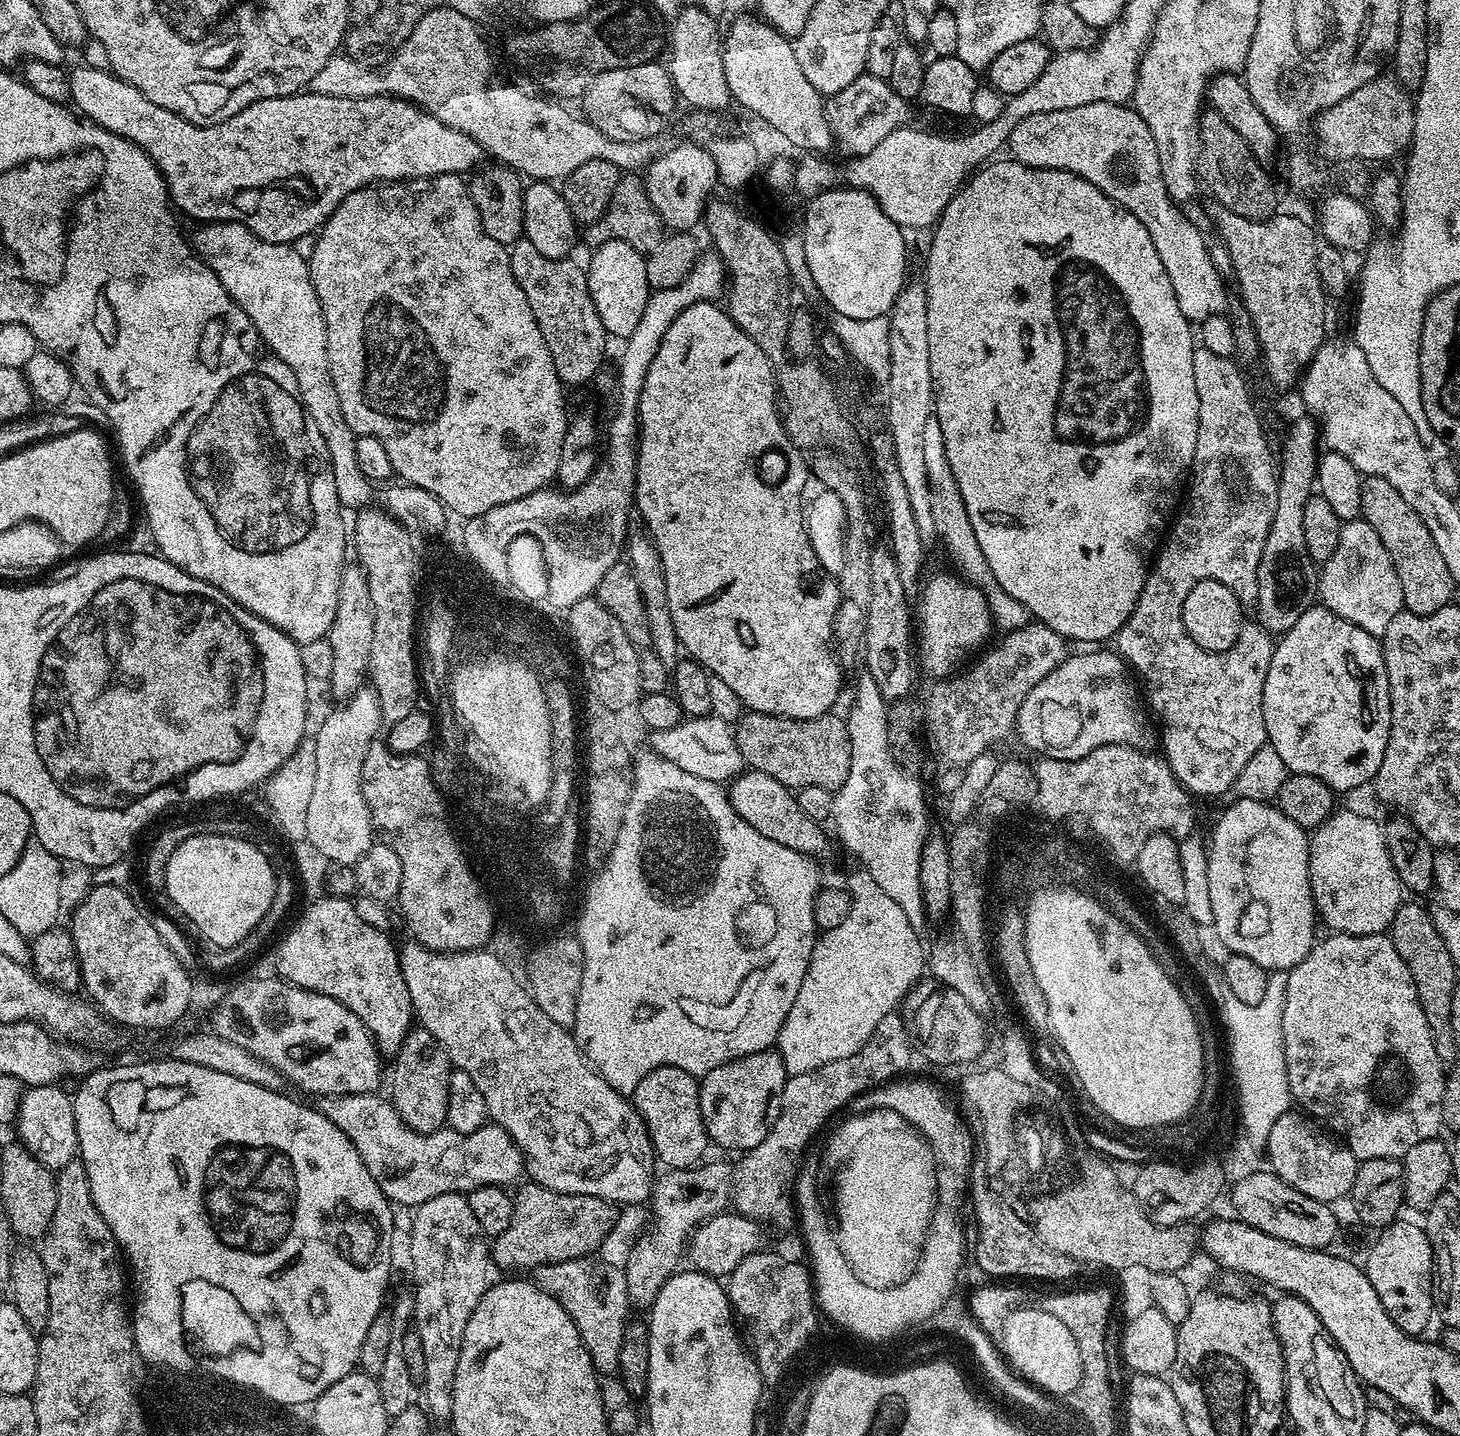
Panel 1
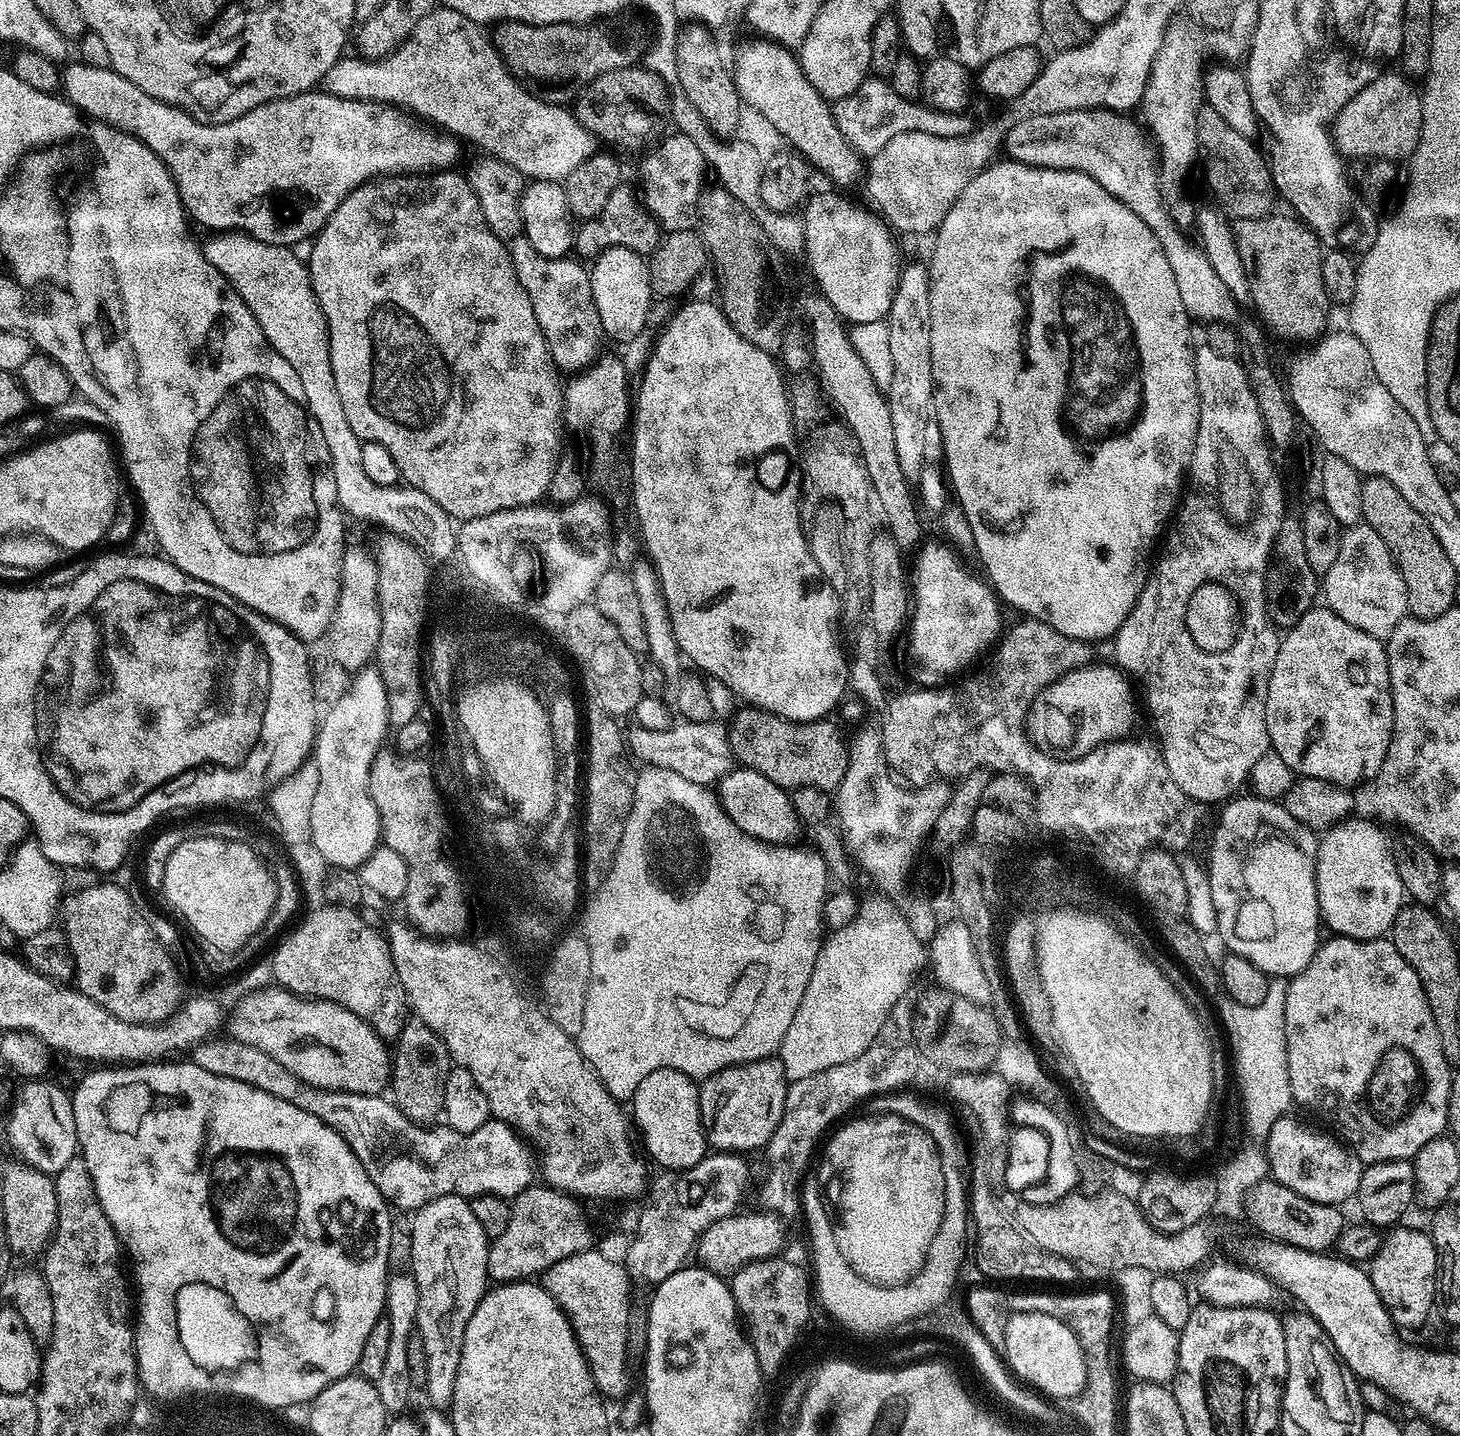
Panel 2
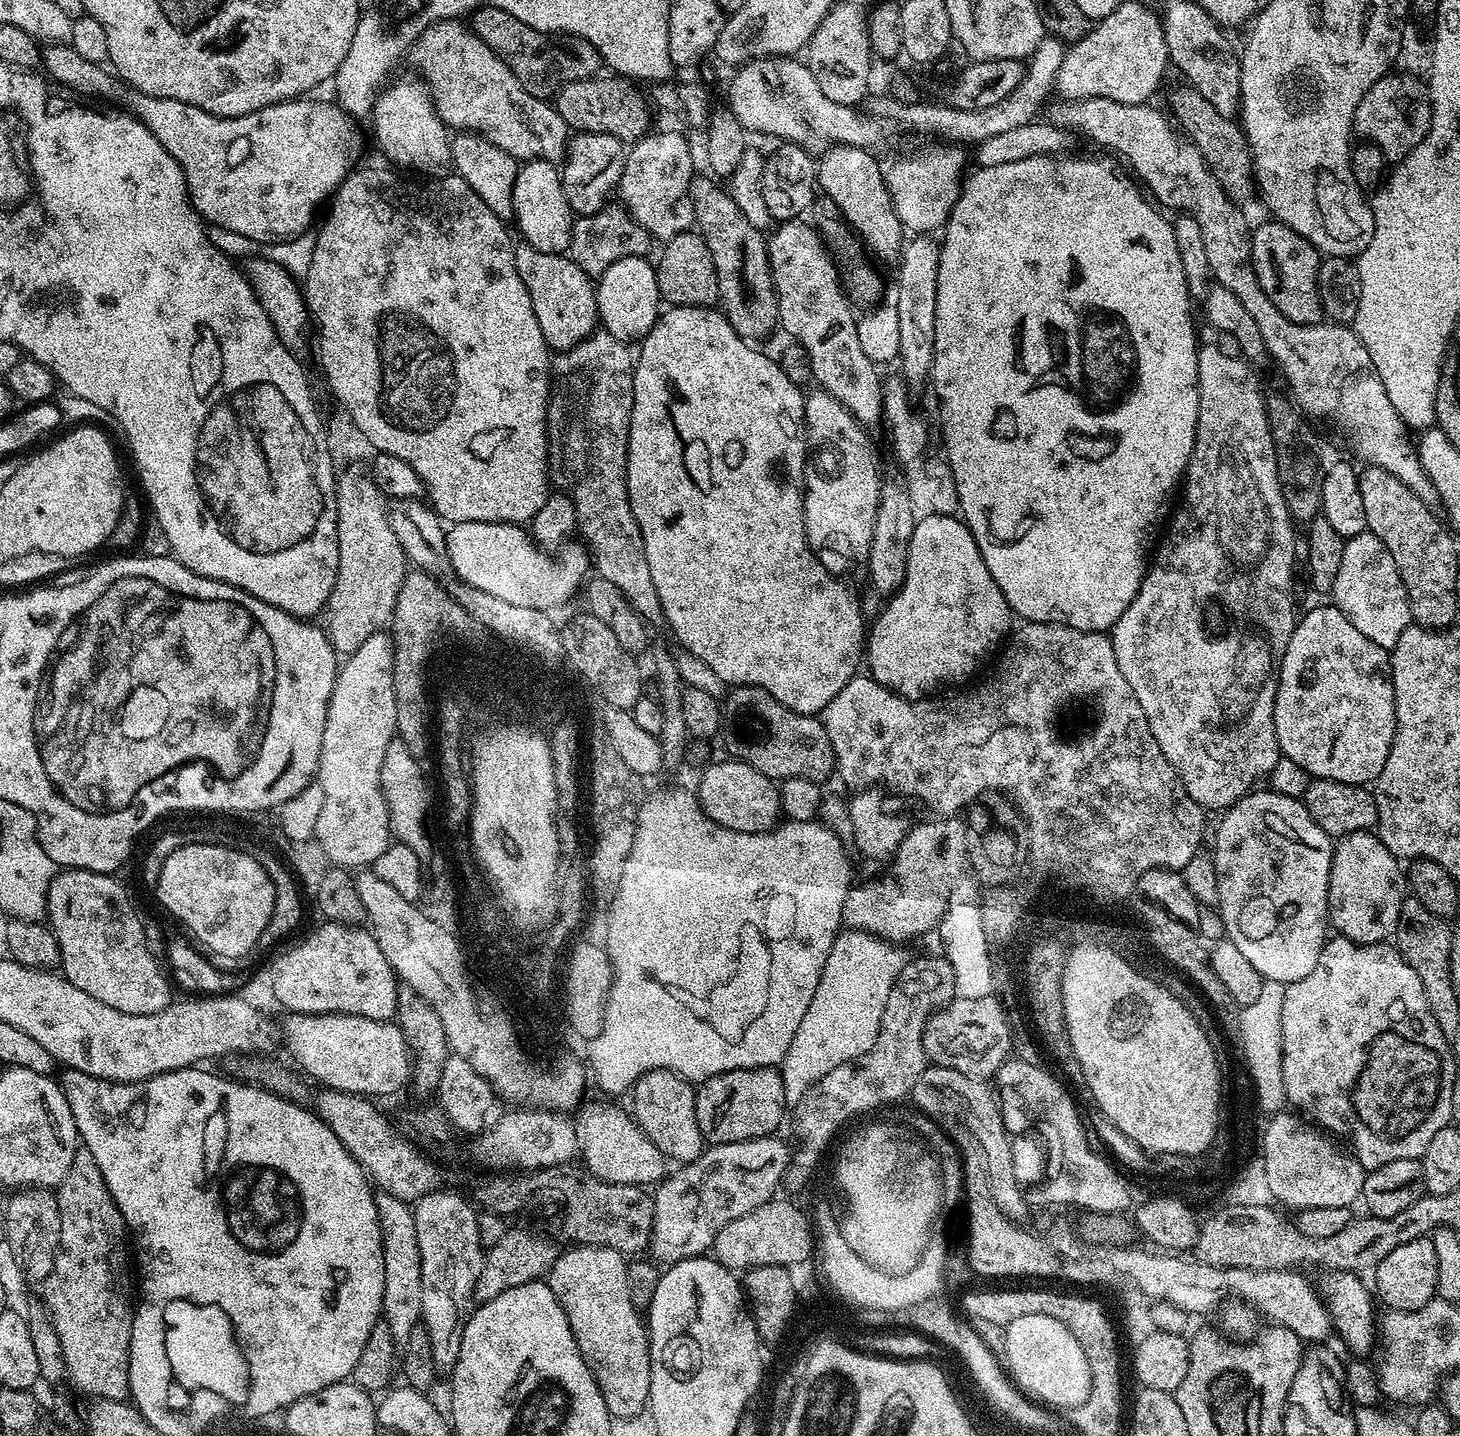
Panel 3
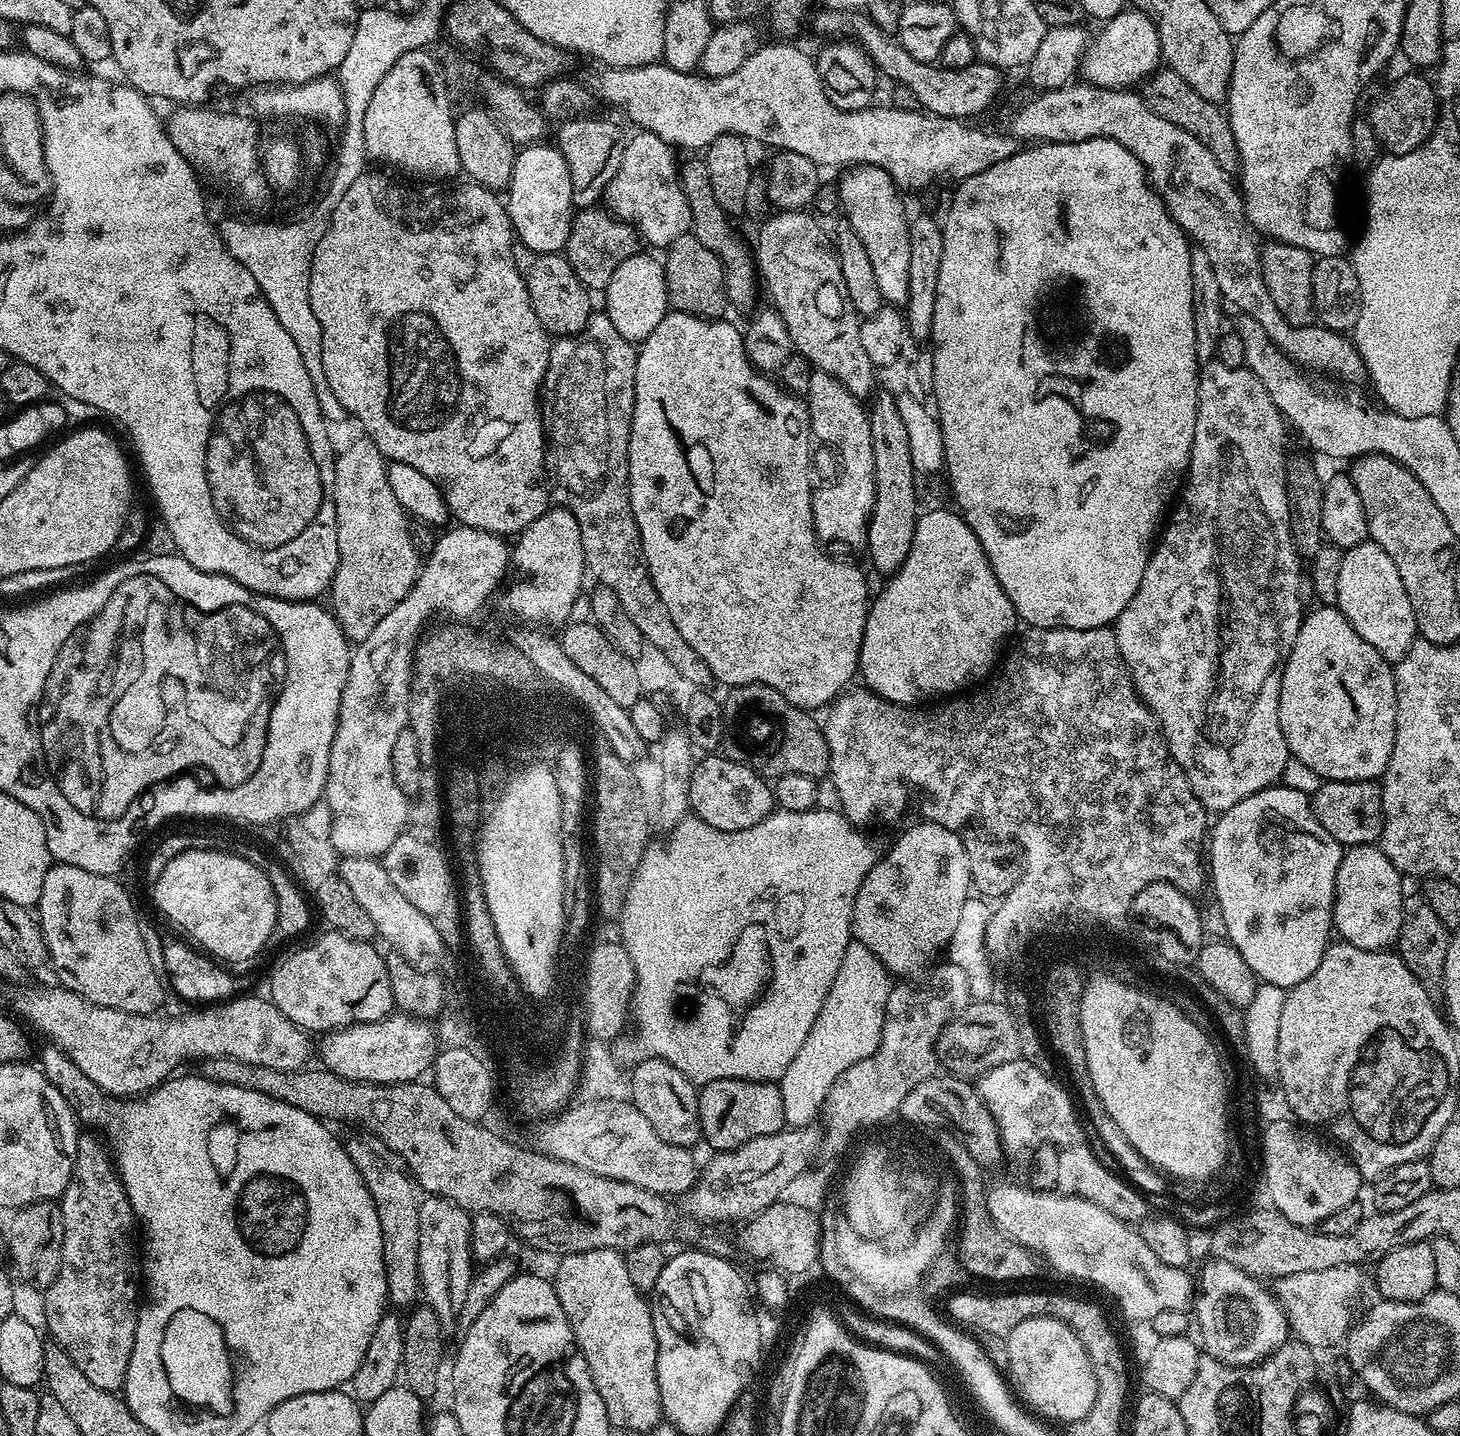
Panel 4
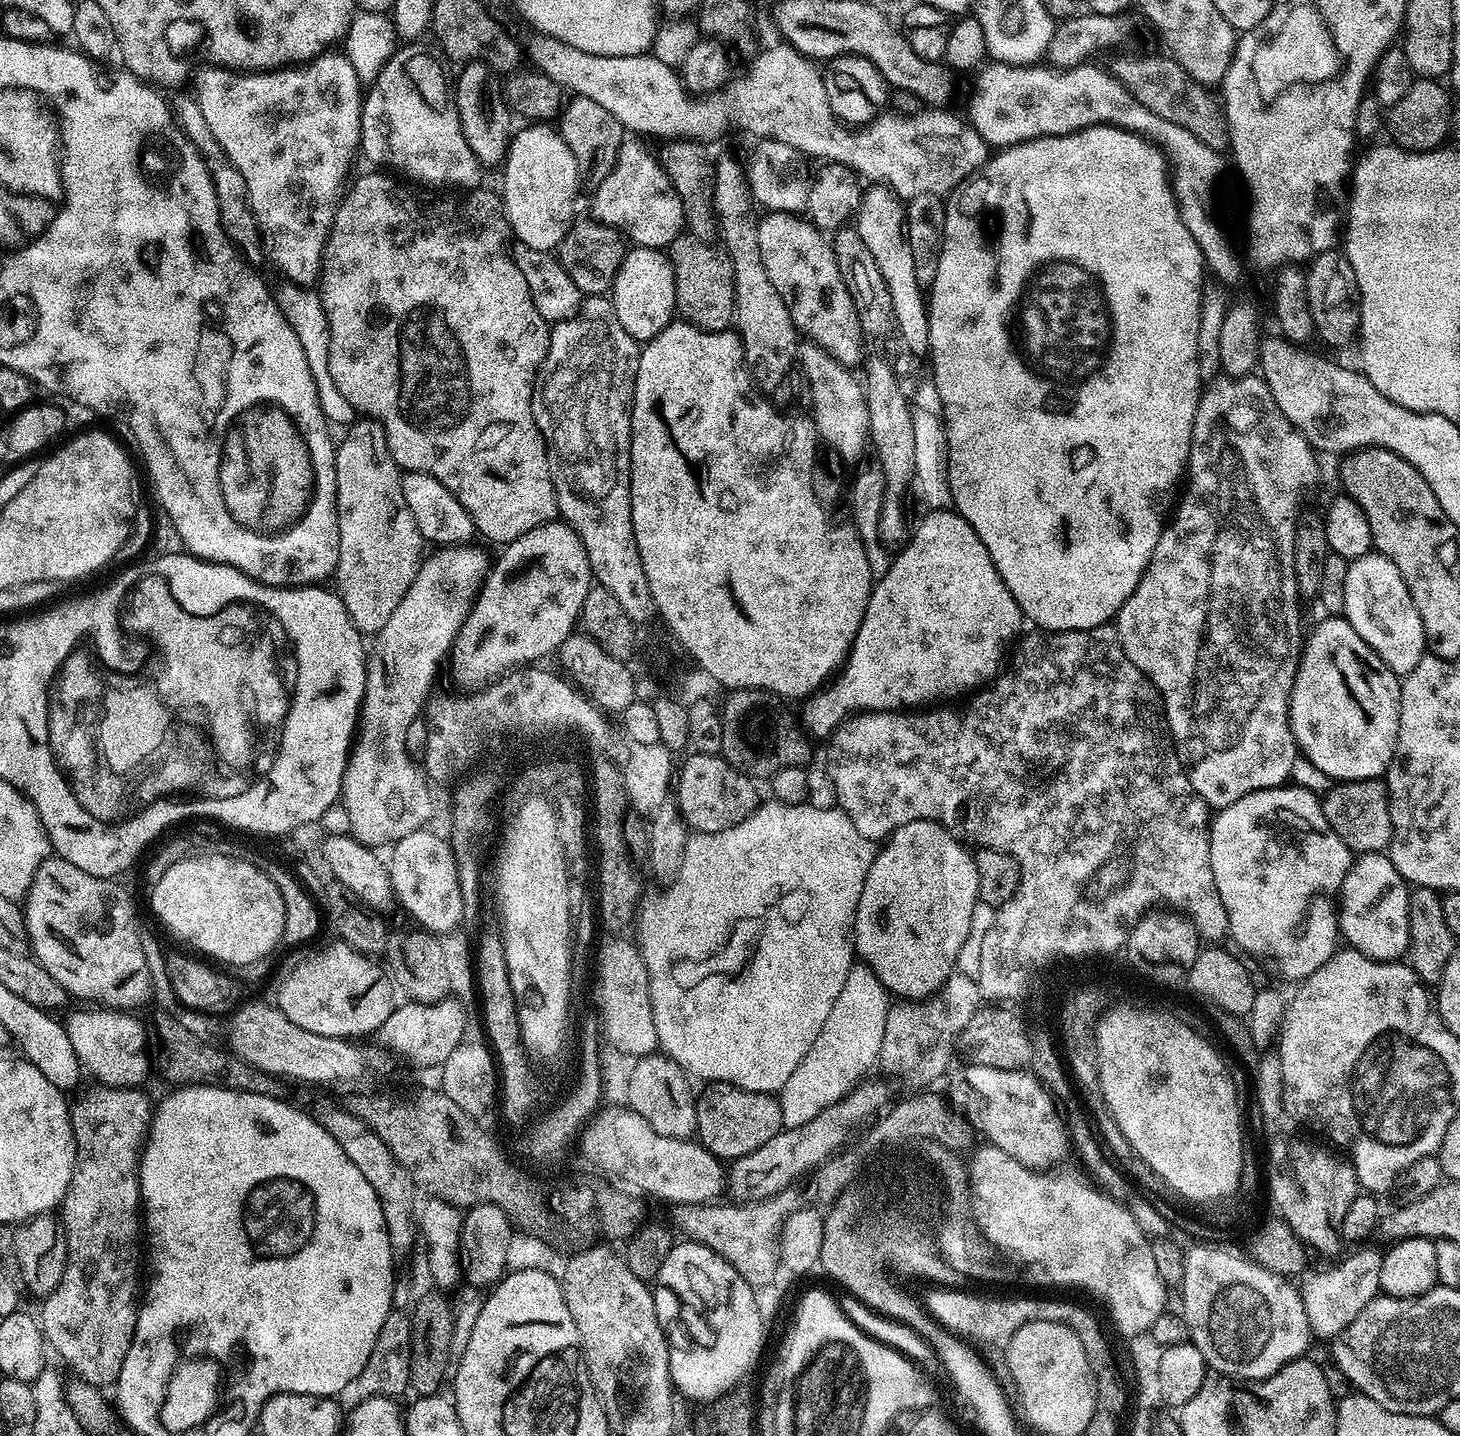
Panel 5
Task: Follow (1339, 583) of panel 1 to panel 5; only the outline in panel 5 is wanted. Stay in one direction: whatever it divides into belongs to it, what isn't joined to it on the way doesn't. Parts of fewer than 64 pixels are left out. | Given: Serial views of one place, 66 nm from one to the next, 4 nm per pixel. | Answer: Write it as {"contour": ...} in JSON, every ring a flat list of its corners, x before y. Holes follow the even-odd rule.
{"contour":[[1375,550,1348,565,1342,616,1354,626,1358,638,1374,649,1378,658,1401,678,1414,670,1426,654,1422,618,1418,618,1418,610,1414,610,1414,598,1410,598,1398,566]]}

